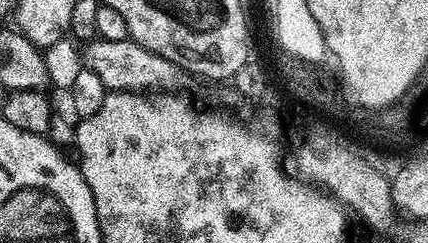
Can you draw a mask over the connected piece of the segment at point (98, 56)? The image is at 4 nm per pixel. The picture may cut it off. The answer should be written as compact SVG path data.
M125 38L124 40L95 40L85 47L85 65L100 80L104 80L107 91L127 90L129 94L166 96L178 92L188 81L186 71L181 70L172 60L164 60L156 52L144 48L140 43Z

